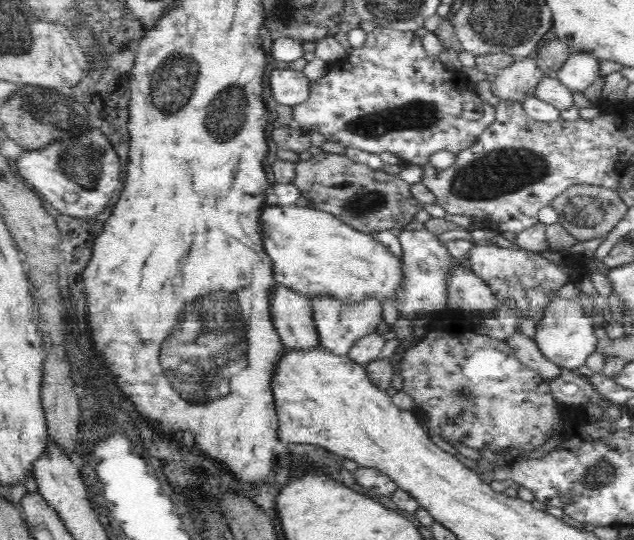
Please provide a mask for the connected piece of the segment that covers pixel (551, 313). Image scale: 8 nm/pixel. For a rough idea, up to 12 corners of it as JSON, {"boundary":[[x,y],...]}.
{"boundary":[[558,296],[538,323],[536,343],[573,370],[597,353],[594,312]]}

